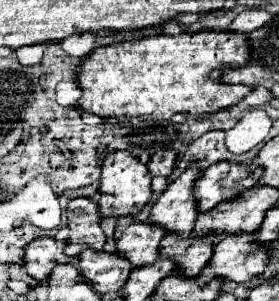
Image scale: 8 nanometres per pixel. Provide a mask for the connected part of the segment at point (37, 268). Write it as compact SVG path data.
M41 237L41 239L35 239L31 241L27 247L25 247L25 269L27 273L37 279L39 283L47 281L51 271L61 265L61 263L71 263L71 265L77 265L77 257L67 257L65 255L65 247L67 247L67 241L57 241L57 239L51 239L51 237Z

